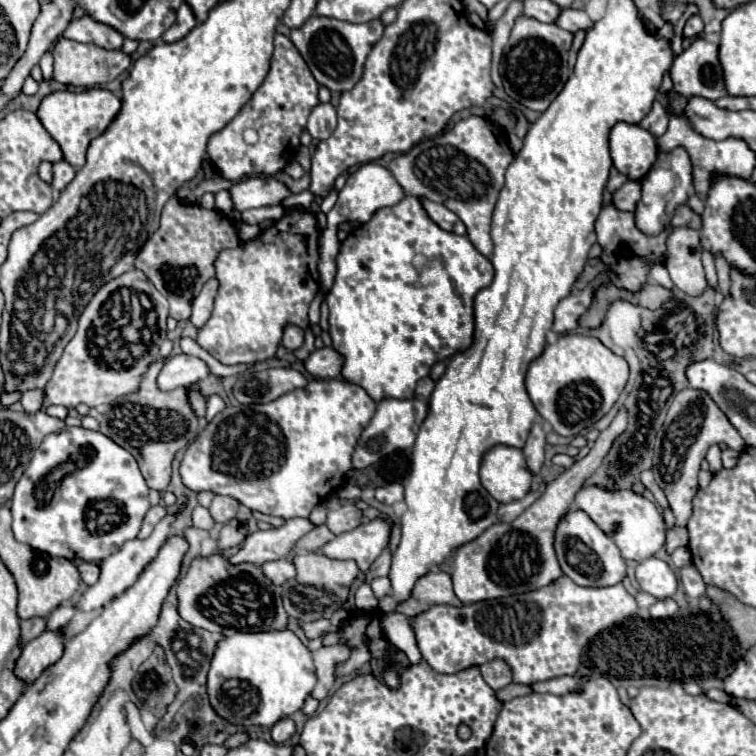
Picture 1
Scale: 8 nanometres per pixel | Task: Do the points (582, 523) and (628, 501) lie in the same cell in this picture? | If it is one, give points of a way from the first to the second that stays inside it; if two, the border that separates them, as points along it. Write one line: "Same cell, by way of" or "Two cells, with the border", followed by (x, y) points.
Two cells, with the border (574, 505), (576, 508), (585, 511), (615, 541), (624, 560), (628, 562)

